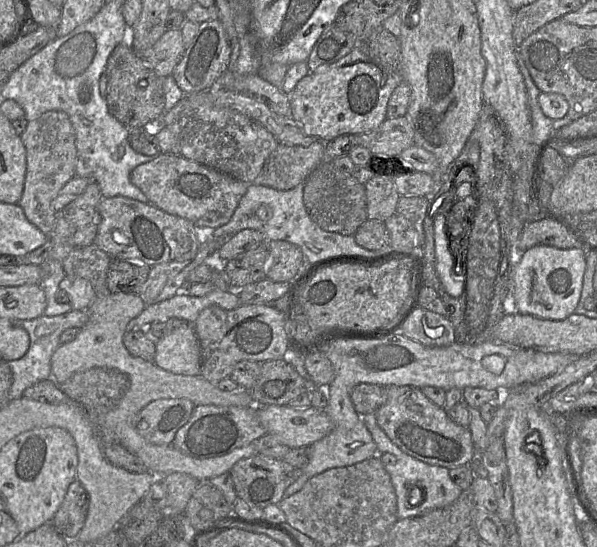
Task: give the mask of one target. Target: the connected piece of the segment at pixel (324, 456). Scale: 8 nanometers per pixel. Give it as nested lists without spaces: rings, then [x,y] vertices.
[[[400,333],[389,335],[382,339],[336,339],[323,346],[324,353],[334,368],[334,379],[327,385],[328,405],[324,409],[334,424],[333,430],[324,438],[310,446],[310,460],[301,469],[308,478],[320,474],[328,469],[350,466],[366,459],[377,456],[377,446],[351,401],[351,391],[360,383],[377,384],[380,386],[414,386],[423,388],[433,386],[447,391],[451,388],[464,389],[466,387],[484,388],[507,392],[537,383],[551,375],[562,371],[566,366],[579,359],[579,355],[569,353],[544,353],[530,348],[520,348],[511,344],[486,340],[480,344],[454,342],[444,347],[427,347],[419,342],[405,337]]]

